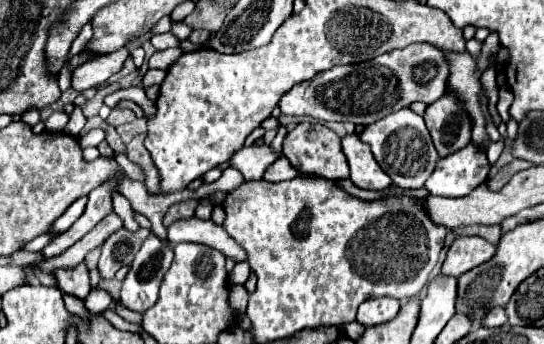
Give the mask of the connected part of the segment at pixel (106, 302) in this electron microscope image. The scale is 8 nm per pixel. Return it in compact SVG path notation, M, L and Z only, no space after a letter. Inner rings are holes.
M92 289L90 295L84 299L84 303L86 303L86 307L90 309L90 313L98 315L98 313L102 313L104 309L108 309L108 307L114 303L114 299L112 299L112 295L110 295L108 291L104 291L104 289Z

